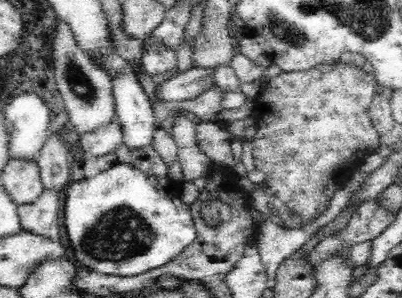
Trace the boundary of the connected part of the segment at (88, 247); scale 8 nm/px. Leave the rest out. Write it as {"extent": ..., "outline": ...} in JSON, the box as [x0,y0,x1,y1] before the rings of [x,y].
{"extent":[65,162,196,277],"outline":[[[115,162],[92,178],[73,181],[67,187],[65,227],[75,253],[84,268],[105,276],[134,277],[173,261],[196,239],[196,226],[189,205],[181,201],[181,182],[165,176],[145,174],[127,163]]]}

